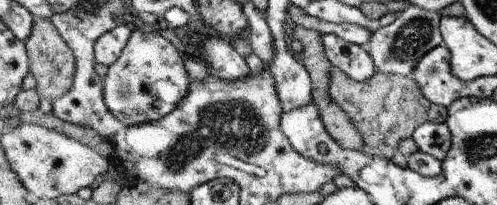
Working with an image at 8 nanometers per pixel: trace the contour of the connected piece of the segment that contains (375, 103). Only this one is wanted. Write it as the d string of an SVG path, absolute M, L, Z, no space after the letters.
M331 67L331 80L330 80L330 96L336 104L339 104L340 108L346 112L347 117L354 123L354 126L358 128L358 131L362 133L363 141L365 141L365 149L363 152L382 157L391 160L393 153L397 151L401 141L407 138L411 138L413 132L419 125L423 125L425 122L439 122L446 121L448 114L448 108L431 103L421 90L418 89L417 83L413 81L410 76L403 77L399 74L384 74L379 71L375 72L375 75L364 82L358 82L351 79L348 75L345 75L338 67Z

